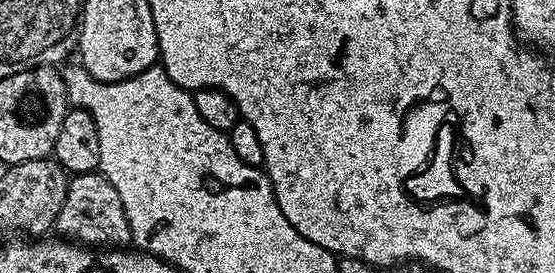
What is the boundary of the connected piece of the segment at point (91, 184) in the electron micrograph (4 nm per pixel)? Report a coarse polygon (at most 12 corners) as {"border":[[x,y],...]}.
{"border":[[101,171],[71,175],[56,232],[83,246],[131,243]]}

